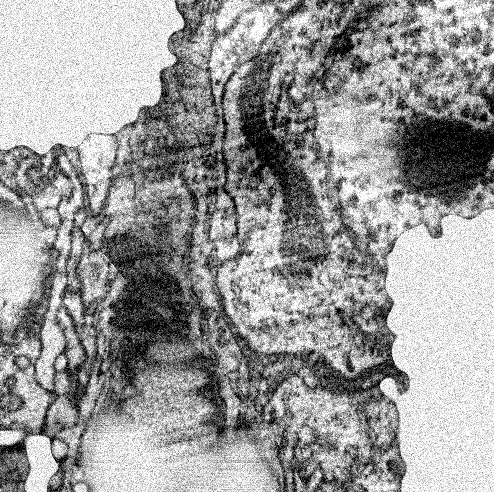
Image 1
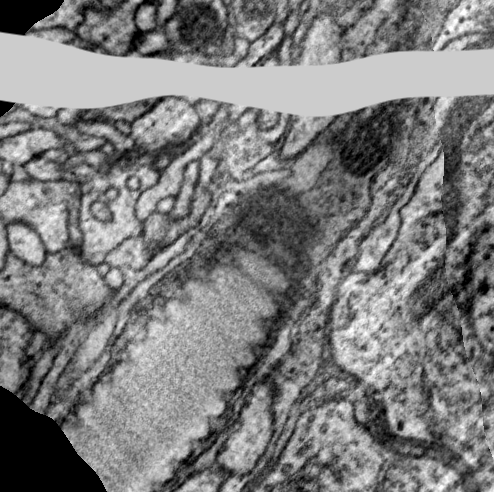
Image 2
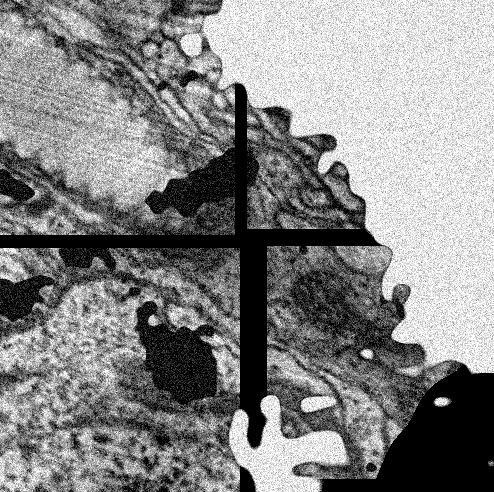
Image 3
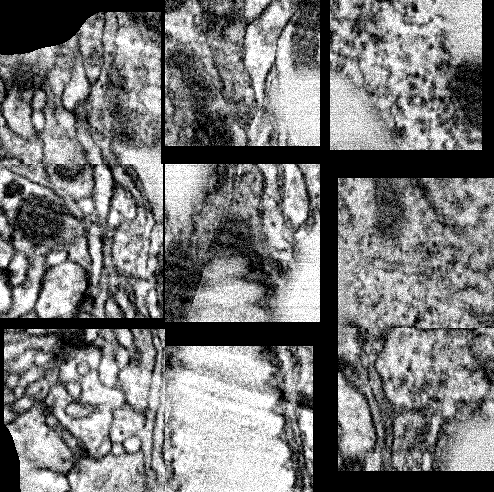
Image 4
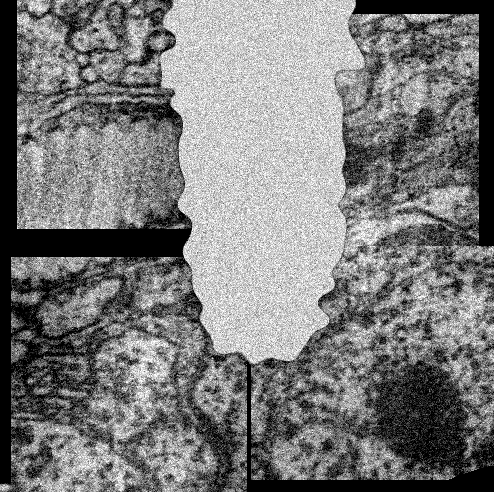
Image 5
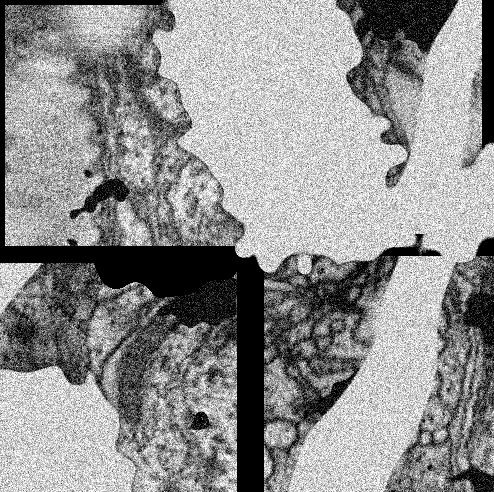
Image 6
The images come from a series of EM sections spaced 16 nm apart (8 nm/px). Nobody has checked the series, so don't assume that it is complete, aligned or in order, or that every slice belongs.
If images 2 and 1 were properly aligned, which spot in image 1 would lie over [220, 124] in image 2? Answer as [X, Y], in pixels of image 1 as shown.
[59, 263]

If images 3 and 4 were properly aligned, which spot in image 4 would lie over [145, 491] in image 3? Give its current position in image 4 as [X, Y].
[446, 109]

